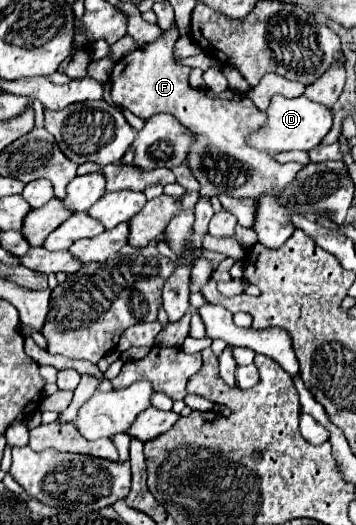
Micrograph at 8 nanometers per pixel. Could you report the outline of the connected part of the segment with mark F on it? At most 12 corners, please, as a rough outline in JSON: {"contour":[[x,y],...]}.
{"contour":[[173,25],[115,63],[113,101],[197,133],[199,195],[279,197],[301,165],[249,147],[245,93],[189,87]]}

